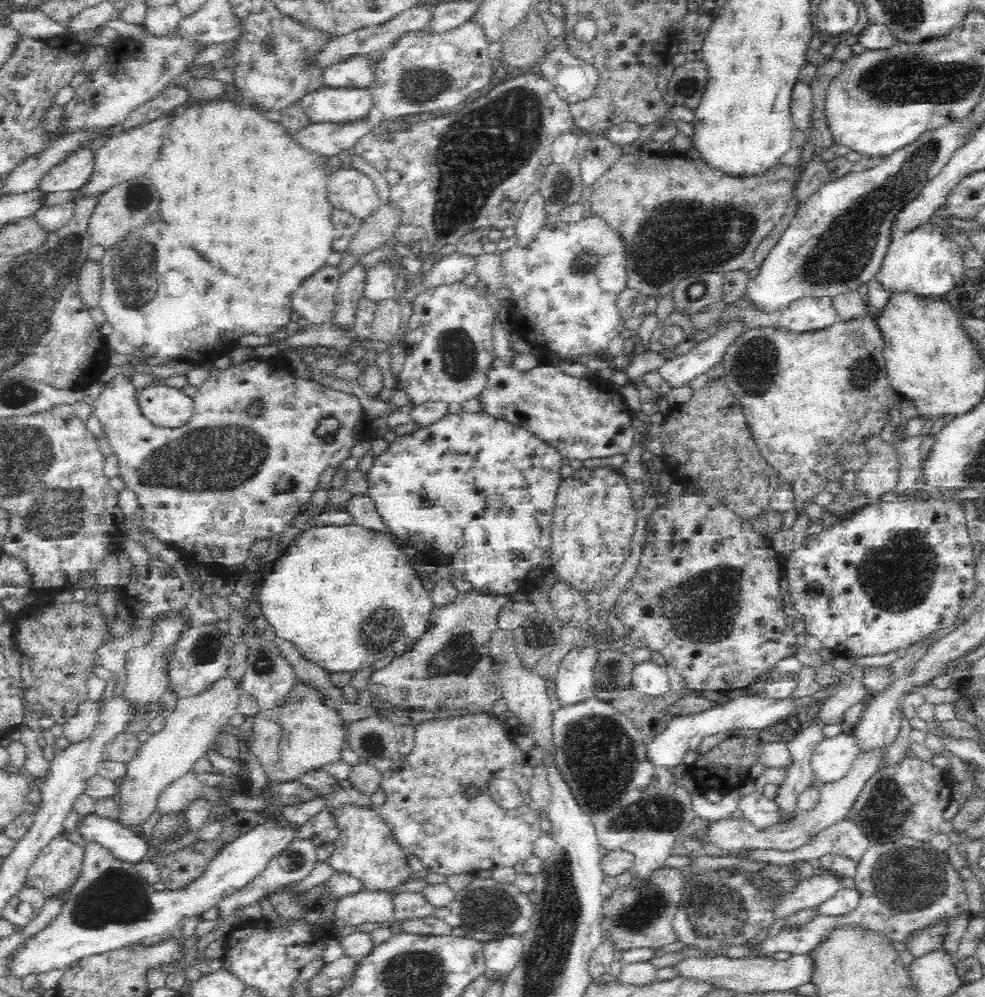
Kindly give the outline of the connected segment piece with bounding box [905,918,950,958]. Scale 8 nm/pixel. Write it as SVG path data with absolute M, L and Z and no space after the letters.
M938 918L930 926L908 934L905 939L906 950L916 958L932 952L932 949L939 949L944 942L949 926L949 918Z

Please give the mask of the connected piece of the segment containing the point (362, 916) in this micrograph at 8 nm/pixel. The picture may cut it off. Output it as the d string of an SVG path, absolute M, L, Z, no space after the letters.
M359 891L338 900L334 906L334 916L341 919L343 930L366 923L391 925L394 916L391 895L379 891Z

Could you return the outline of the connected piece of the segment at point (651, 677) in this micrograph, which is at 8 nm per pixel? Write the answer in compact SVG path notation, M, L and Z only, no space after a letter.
M651 660L637 664L632 674L632 688L658 698L670 690L670 680L666 676L666 668L653 663Z

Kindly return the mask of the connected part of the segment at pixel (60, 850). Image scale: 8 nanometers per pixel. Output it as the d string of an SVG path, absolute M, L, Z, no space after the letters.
M56 835L30 866L28 884L38 888L46 900L71 890L80 876L83 858L84 848L80 844Z

